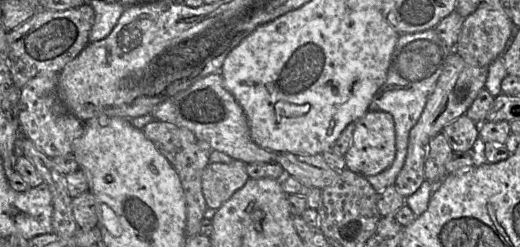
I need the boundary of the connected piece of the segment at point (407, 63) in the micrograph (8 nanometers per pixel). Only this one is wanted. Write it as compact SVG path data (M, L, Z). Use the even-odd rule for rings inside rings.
M434 28L417 33L400 34L391 57L386 80L369 105L369 111L390 113L396 131L396 155L391 166L377 175L365 176L378 194L386 187L394 185L406 159L410 131L420 118L443 70L446 58L452 50L454 49L447 47L440 39Z

